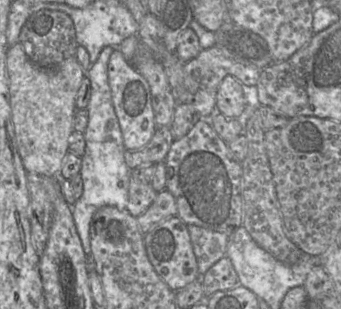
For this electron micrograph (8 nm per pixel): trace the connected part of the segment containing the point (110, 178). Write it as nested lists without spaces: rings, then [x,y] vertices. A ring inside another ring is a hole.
[[[105,47],[99,54],[97,61],[90,66],[86,73],[86,78],[90,82],[91,97],[86,107],[88,125],[83,133],[86,148],[81,157],[82,165],[79,173],[83,182],[83,192],[72,205],[72,214],[87,257],[91,255],[89,230],[94,213],[104,206],[126,209],[128,203],[128,188],[132,169],[125,162],[126,148],[108,83],[108,62],[114,50],[118,50],[118,48]]]

